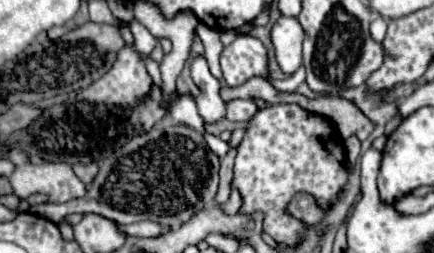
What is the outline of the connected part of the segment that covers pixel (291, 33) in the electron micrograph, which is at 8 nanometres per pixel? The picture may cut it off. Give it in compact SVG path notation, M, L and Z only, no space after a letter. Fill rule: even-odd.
M280 17L270 33L276 61L286 75L292 75L302 63L304 31L294 17Z

